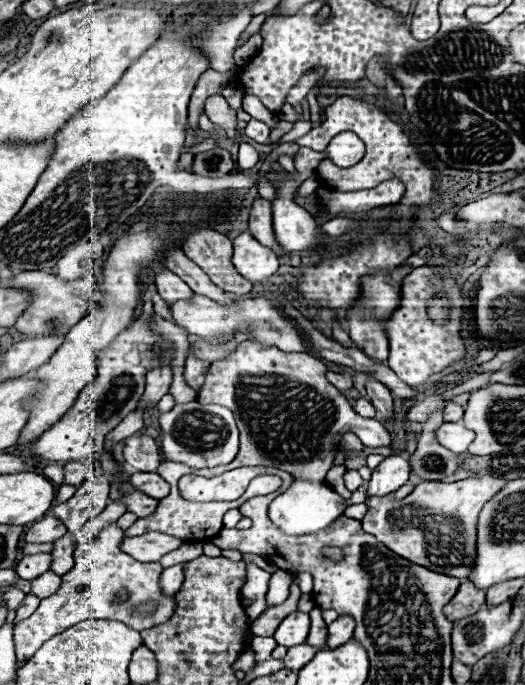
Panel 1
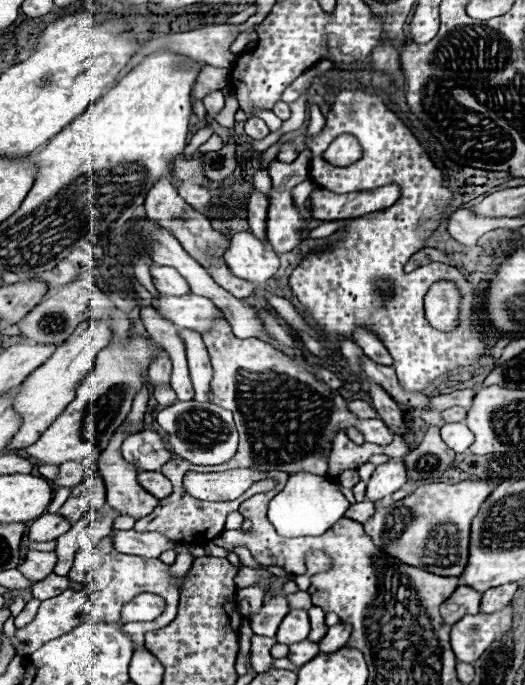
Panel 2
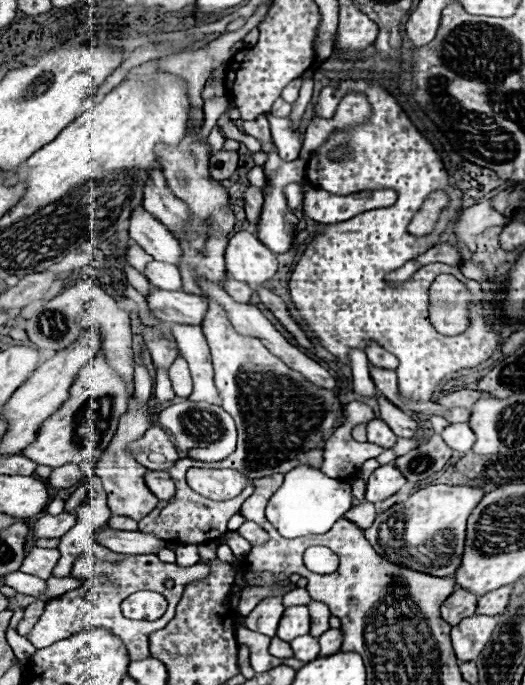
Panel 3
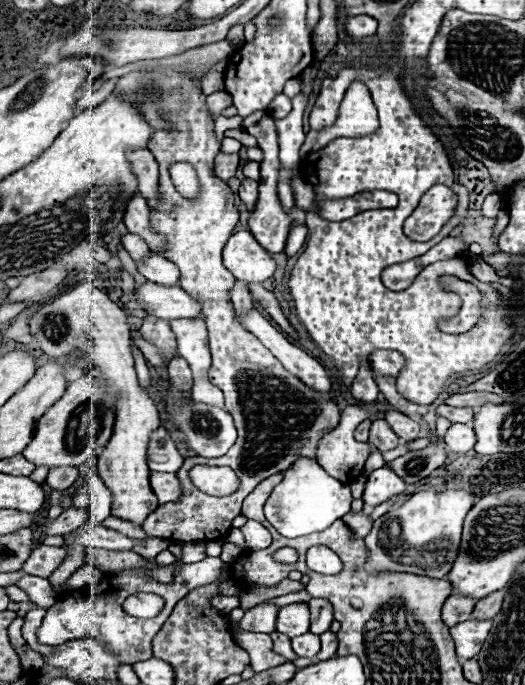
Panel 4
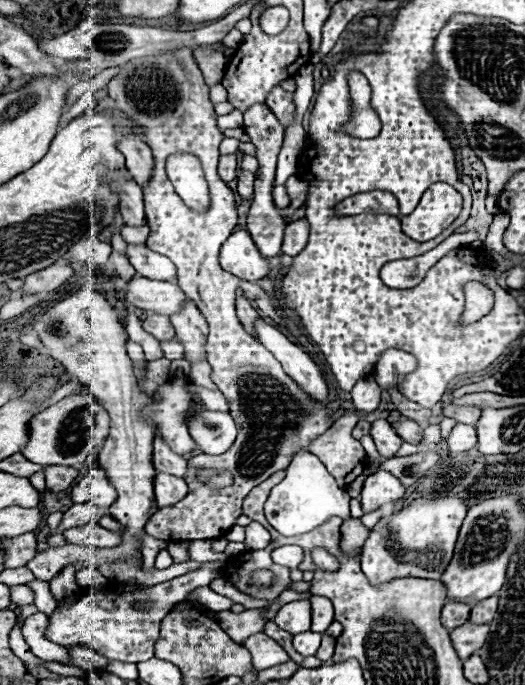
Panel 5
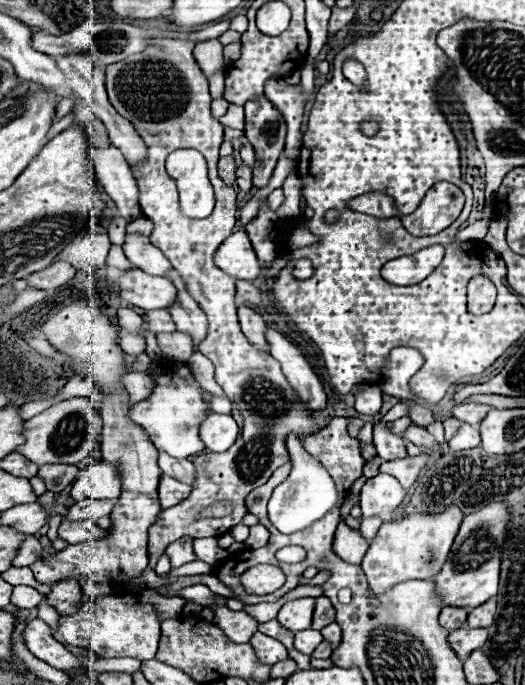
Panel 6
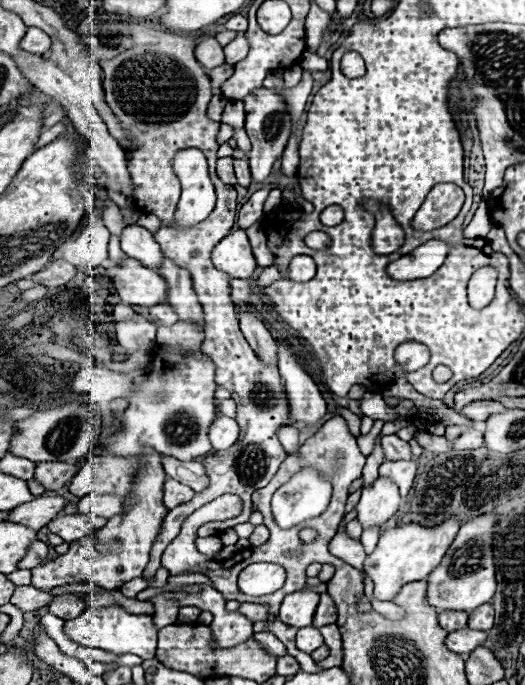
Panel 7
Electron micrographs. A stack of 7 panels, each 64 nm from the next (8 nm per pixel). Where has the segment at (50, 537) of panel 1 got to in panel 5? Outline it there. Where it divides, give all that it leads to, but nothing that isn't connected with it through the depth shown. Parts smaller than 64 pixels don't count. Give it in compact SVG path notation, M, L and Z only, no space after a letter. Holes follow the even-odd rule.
M88 502L88 504L74 504L68 512L64 512L60 526L56 528L56 532L64 532L72 526L80 526L84 522L92 522L98 518L98 506Z

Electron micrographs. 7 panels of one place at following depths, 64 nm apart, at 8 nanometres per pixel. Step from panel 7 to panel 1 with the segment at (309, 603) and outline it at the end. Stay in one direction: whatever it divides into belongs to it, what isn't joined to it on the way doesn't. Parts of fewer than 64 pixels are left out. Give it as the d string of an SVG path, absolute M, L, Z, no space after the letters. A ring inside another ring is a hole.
M294 612L288 618L284 618L284 622L280 622L280 626L278 626L276 634L274 634L274 640L280 646L292 648L292 646L304 644L306 638L308 638L308 632L310 632L308 614L306 612Z

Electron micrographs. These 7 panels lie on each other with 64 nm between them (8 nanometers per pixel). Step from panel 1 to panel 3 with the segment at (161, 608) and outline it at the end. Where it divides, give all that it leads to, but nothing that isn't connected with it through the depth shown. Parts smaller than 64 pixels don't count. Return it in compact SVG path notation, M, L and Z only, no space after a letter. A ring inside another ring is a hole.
M82 554L74 566L72 566L72 574L74 578L82 578L84 584L78 590L66 592L58 598L52 598L46 602L42 616L38 618L38 622L34 624L34 628L28 632L26 640L30 640L30 644L38 650L44 648L60 638L68 638L80 630L92 628L92 626L100 626L100 628L108 628L112 634L120 636L128 648L128 656L130 660L142 660L148 658L148 634L162 630L172 618L174 618L174 608L182 598L184 586L190 582L196 582L200 578L204 578L208 574L208 566L204 562L198 562L190 568L178 568L176 564L164 564L158 560L158 556L144 556L144 558L124 558L120 562L106 562L96 558L94 554ZM166 580L172 580L174 586L166 588ZM138 590L152 590L162 594L168 600L168 610L162 614L162 618L154 620L154 622L134 622L122 616L120 612L120 604L134 592Z

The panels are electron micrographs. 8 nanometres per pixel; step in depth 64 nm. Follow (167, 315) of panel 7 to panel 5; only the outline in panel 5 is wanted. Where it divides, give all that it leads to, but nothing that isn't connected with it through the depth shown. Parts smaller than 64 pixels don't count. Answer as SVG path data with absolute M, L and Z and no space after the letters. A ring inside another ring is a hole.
M148 314L146 320L142 322L142 328L148 334L152 334L158 342L166 342L166 340L174 338L174 328L172 328L170 320L160 316L160 314Z

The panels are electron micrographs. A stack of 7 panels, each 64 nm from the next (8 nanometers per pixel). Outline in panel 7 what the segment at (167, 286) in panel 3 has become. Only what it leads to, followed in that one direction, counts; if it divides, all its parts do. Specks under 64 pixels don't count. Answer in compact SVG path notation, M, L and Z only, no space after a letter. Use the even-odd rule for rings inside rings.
M126 226L120 236L120 242L126 256L136 258L138 262L142 262L142 266L148 266L150 270L158 270L162 266L164 254L160 246L156 246L154 236L142 226Z

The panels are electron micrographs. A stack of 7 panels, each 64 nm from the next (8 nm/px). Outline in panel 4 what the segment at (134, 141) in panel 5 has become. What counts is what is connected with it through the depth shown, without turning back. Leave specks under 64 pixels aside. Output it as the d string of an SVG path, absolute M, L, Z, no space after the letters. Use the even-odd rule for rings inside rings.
M136 150L130 154L130 160L136 162L132 164L134 174L140 182L140 192L144 194L144 198L148 202L158 200L160 192L158 192L158 164L154 160L154 156L148 150Z

